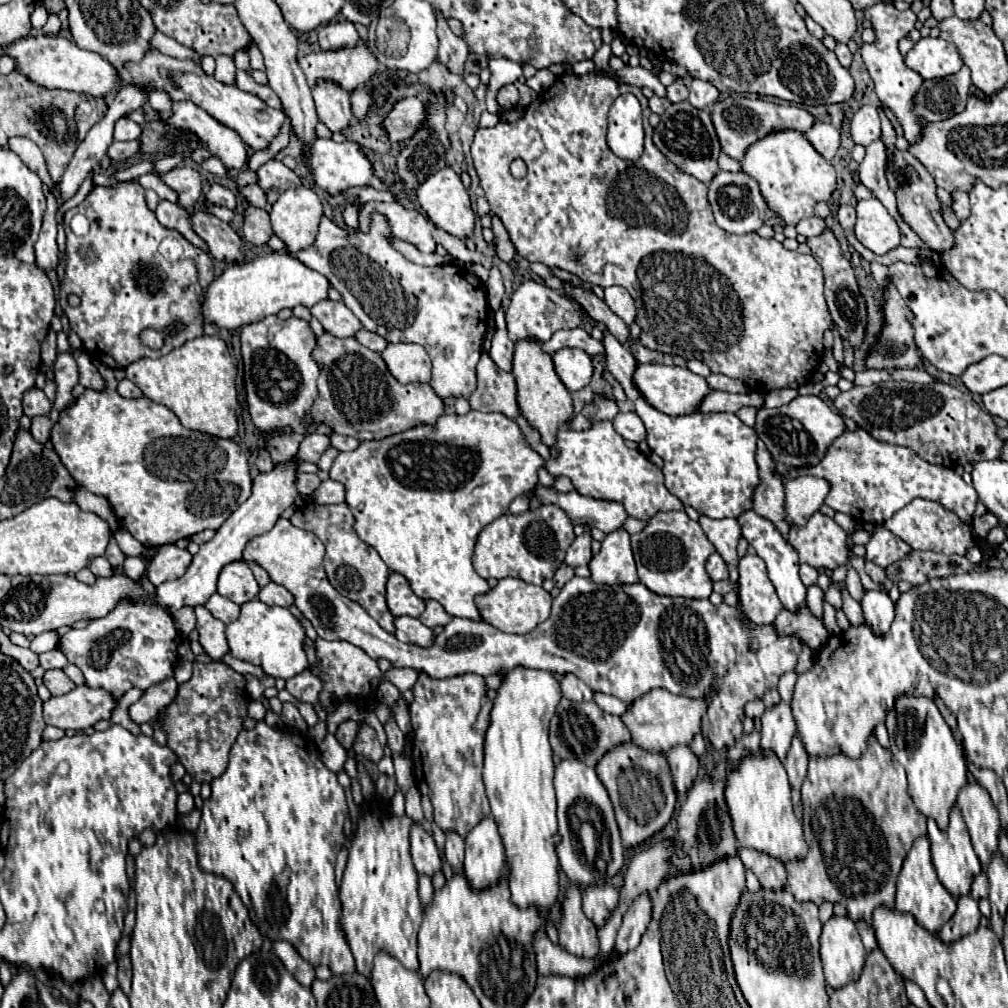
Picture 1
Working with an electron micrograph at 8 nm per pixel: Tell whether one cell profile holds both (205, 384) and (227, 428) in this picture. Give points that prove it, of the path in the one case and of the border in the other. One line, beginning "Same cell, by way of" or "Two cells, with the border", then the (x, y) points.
Same cell, by way of (210, 408)

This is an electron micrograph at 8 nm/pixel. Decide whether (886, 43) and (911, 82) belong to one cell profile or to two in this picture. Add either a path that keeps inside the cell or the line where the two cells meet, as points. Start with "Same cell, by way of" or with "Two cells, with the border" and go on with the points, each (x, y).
Same cell, by way of (892, 46), (895, 88), (905, 90)

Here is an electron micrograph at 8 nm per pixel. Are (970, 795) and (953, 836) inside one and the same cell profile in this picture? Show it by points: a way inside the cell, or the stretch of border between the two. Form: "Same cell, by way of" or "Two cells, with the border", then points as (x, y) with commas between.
Two cells, with the border (957, 805), (967, 825), (973, 848), (981, 861), (983, 870)

